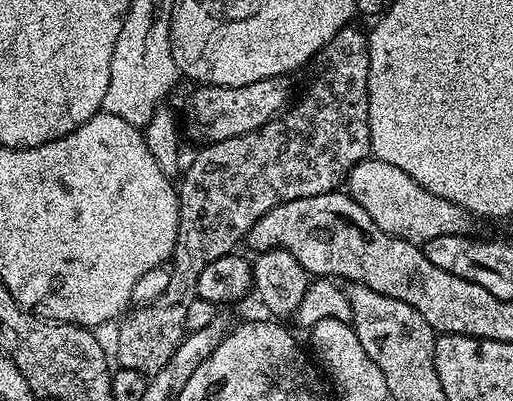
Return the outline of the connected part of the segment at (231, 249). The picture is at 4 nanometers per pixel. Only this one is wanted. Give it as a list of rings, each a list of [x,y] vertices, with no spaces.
[[[321,65],[318,72],[319,78],[308,87],[303,102],[295,110],[292,108],[274,117],[255,131],[204,144],[204,149],[190,158],[195,169],[187,165],[177,185],[179,230],[175,252],[169,258],[169,287],[165,287],[165,291],[161,291],[153,303],[132,308],[118,322],[120,325],[119,334],[115,337],[115,353],[113,349],[118,368],[148,375],[161,371],[161,367],[173,359],[173,351],[177,351],[188,332],[185,315],[189,315],[189,303],[197,300],[197,281],[201,271],[213,260],[234,254],[237,249],[235,244],[246,238],[247,232],[253,223],[257,223],[257,219],[261,219],[261,215],[293,199],[305,199],[338,190],[352,167],[371,153],[367,102],[369,65]]]

